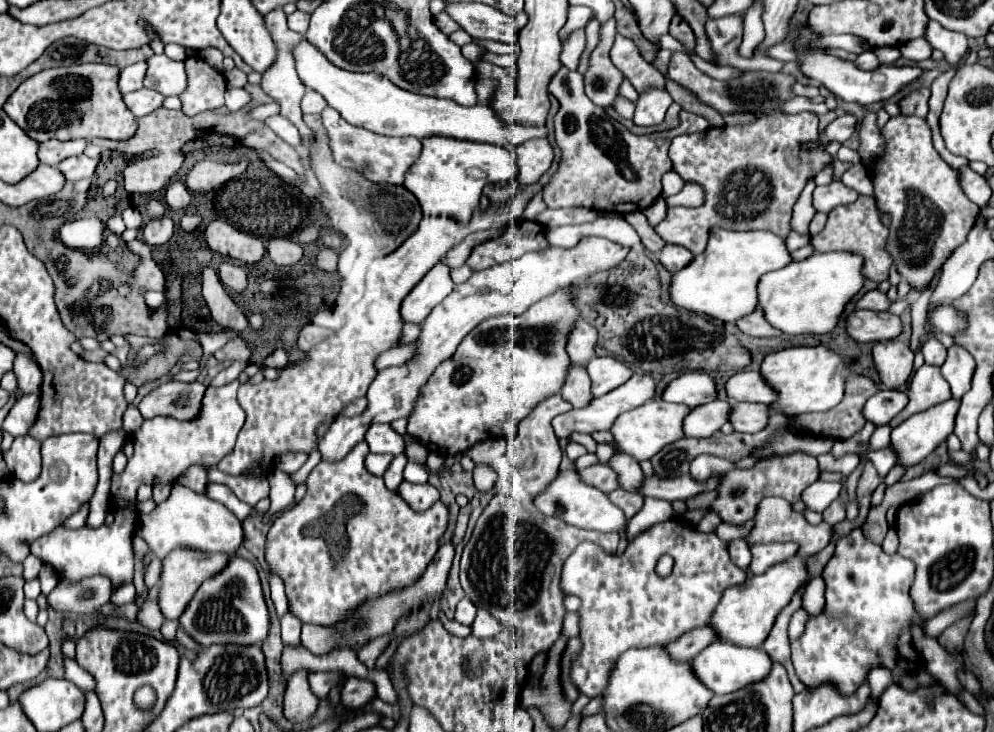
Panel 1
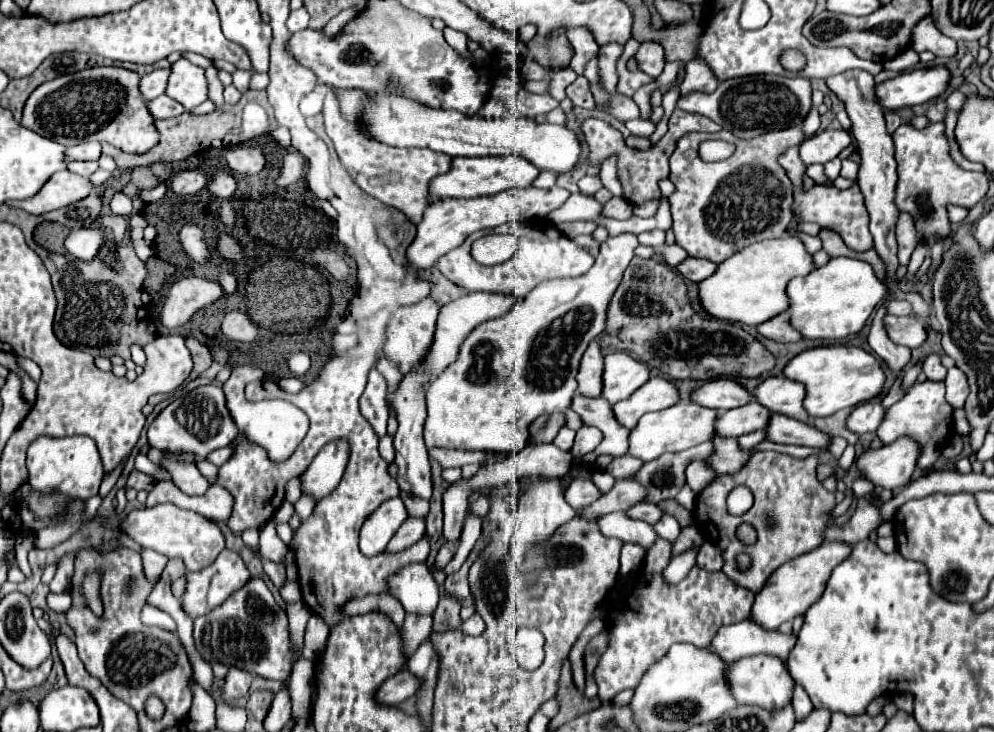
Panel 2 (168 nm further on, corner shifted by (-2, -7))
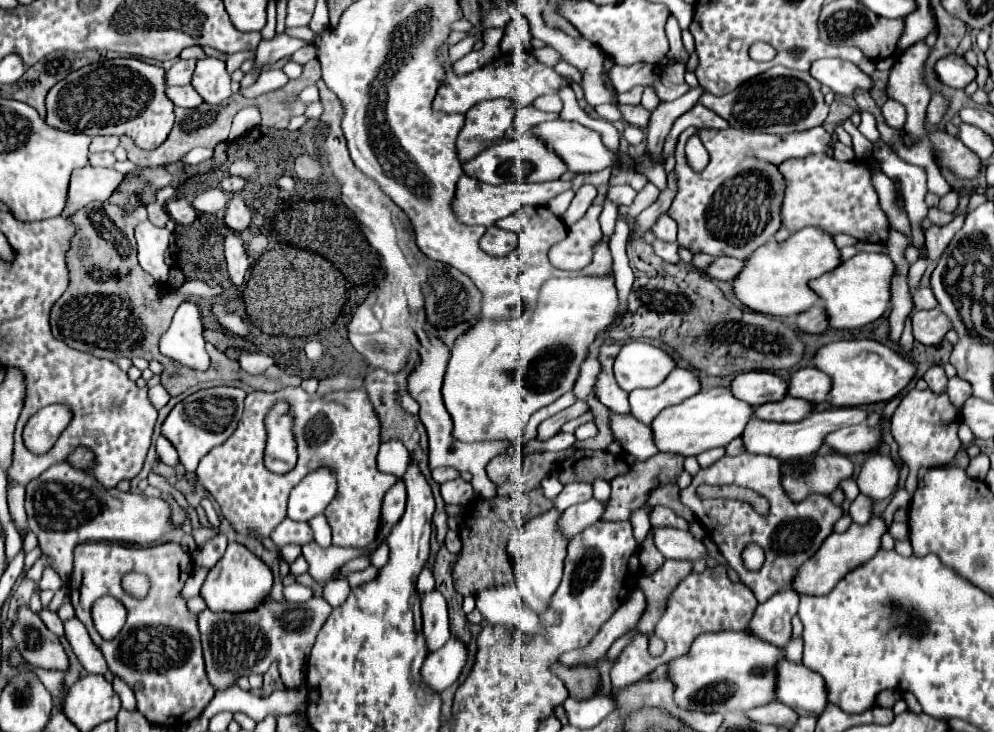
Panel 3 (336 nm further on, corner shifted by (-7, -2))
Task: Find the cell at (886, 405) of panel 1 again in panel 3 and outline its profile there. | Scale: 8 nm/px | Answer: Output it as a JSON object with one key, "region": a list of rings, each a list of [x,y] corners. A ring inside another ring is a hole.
{"region":[[[836,408],[836,410],[812,412],[808,418],[804,418],[802,422],[796,422],[796,424],[782,424],[782,422],[768,422],[768,420],[752,418],[752,422],[748,422],[748,426],[742,434],[742,440],[744,440],[746,452],[774,456],[774,458],[780,458],[782,462],[786,462],[790,458],[814,456],[822,448],[824,438],[830,432],[836,432],[844,426],[862,424],[866,420],[866,416],[868,416],[868,412],[862,408]]]}

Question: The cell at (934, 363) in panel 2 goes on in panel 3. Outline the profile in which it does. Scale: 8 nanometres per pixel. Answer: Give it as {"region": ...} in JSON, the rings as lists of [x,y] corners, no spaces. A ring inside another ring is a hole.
{"region":[[[932,366],[932,368],[924,374],[924,380],[926,380],[926,384],[928,384],[928,388],[930,388],[932,392],[936,392],[936,394],[946,392],[948,378],[946,378],[942,366]]]}

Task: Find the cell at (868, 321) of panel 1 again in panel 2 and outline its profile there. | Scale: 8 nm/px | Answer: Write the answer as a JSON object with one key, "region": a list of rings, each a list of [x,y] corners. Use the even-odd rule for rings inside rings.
{"region":[[[885,315],[883,323],[885,323],[885,331],[887,331],[889,339],[897,345],[905,345],[905,347],[913,349],[913,347],[919,347],[927,339],[923,323],[915,317]]]}

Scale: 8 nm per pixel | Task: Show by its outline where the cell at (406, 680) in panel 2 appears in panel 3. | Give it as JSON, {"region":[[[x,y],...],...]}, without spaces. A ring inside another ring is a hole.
{"region":[[[450,636],[450,640],[442,648],[428,654],[422,670],[424,682],[428,682],[432,690],[442,692],[444,688],[452,686],[458,680],[458,676],[466,666],[466,660],[468,660],[468,650],[464,642],[456,636]]]}

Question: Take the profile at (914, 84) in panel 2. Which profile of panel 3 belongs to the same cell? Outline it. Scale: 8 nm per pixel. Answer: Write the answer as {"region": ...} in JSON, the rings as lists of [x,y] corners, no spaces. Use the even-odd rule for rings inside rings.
{"region":[[[950,54],[936,64],[936,74],[946,86],[952,88],[966,88],[976,78],[976,68],[972,68],[964,56]]]}

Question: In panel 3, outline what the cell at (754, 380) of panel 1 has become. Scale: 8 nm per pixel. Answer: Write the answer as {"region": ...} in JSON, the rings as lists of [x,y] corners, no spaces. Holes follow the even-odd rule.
{"region":[[[800,368],[796,370],[790,378],[788,378],[788,396],[794,398],[810,398],[810,402],[824,402],[830,388],[832,388],[832,380],[828,374],[824,374],[822,370],[816,368]]]}

